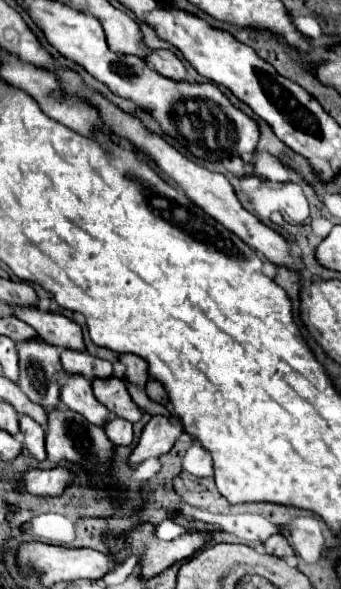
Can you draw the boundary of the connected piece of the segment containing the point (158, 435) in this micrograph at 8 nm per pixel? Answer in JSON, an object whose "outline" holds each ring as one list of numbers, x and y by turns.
{"outline":[[176,416,152,418,144,426,136,448,130,452,128,466,142,464,148,458,160,458,174,446,178,436,180,436,180,420]]}

